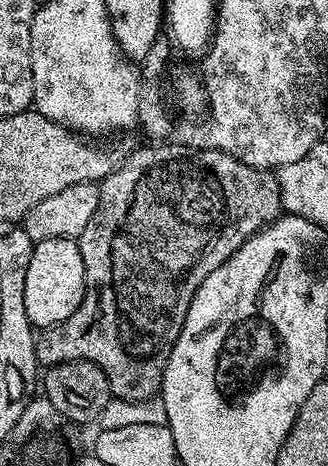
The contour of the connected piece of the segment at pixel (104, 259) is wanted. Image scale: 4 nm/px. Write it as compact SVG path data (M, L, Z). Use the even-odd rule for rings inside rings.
M155 143L151 149L139 149L127 162L120 164L105 178L98 182L99 186L99 206L89 219L89 227L77 238L81 259L85 263L85 275L87 276L87 294L83 297L81 307L69 315L61 323L53 327L42 330L35 339L35 354L40 366L50 367L60 365L62 361L88 361L101 371L109 379L112 398L123 401L147 401L151 396L158 394L163 388L163 376L165 367L169 363L169 355L181 335L181 327L185 323L185 315L189 311L189 303L193 303L193 295L197 295L197 287L221 267L233 254L248 241L254 233L259 232L264 226L269 226L275 222L284 212L281 191L278 187L276 174L270 169L254 169L245 163L238 161L233 155L223 153L220 149L190 149L187 145L171 145L172 143Z

